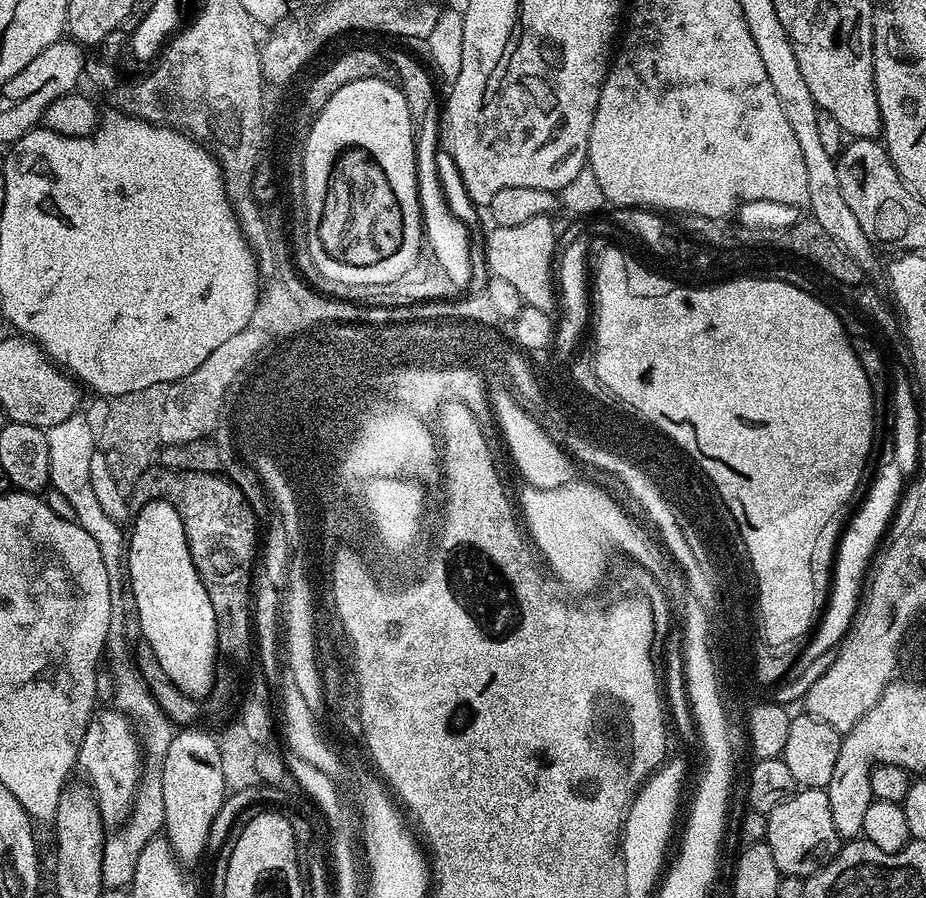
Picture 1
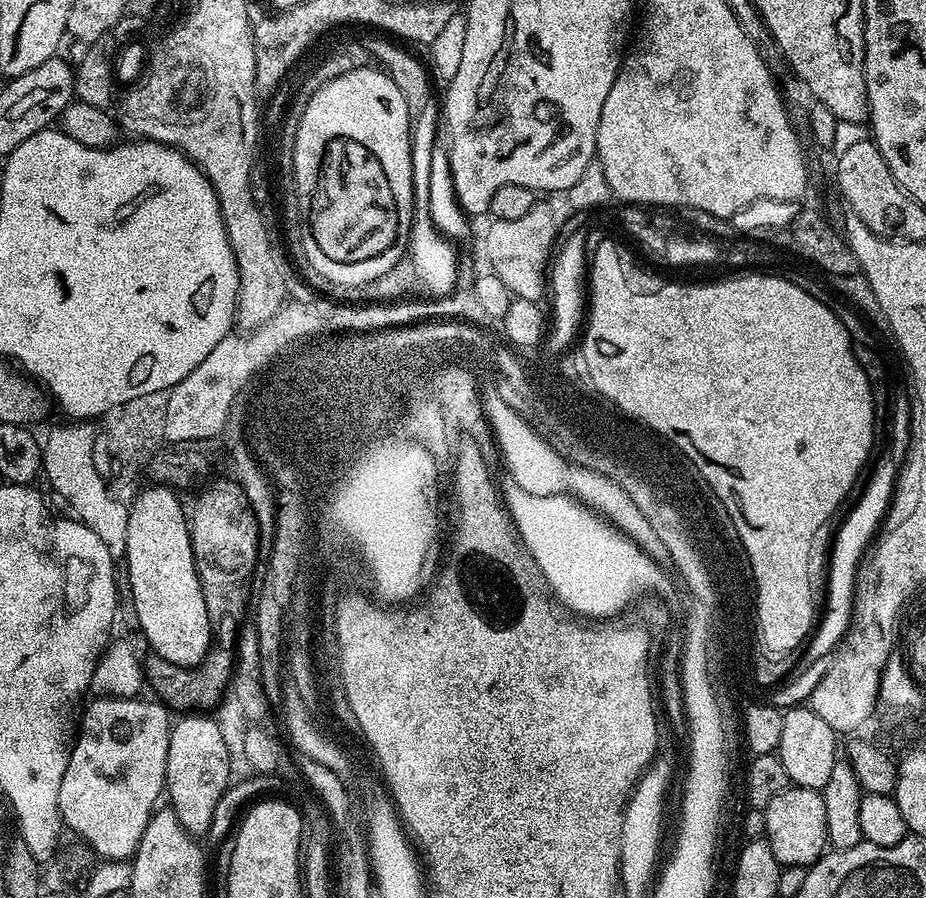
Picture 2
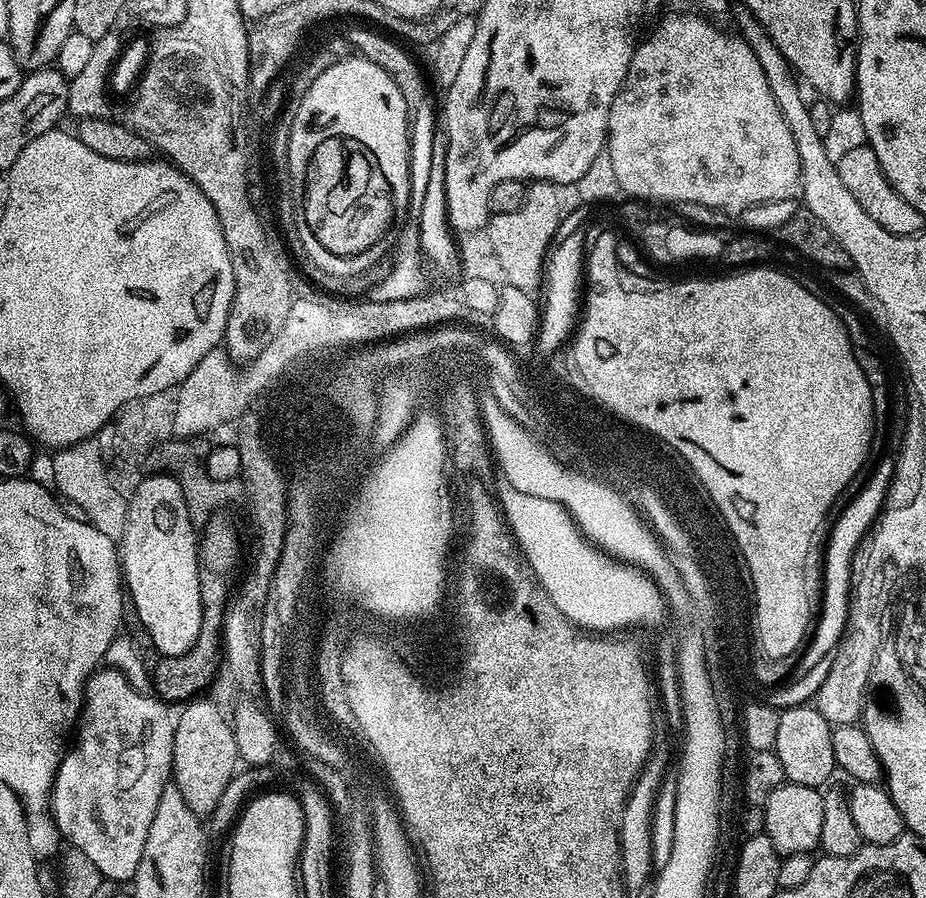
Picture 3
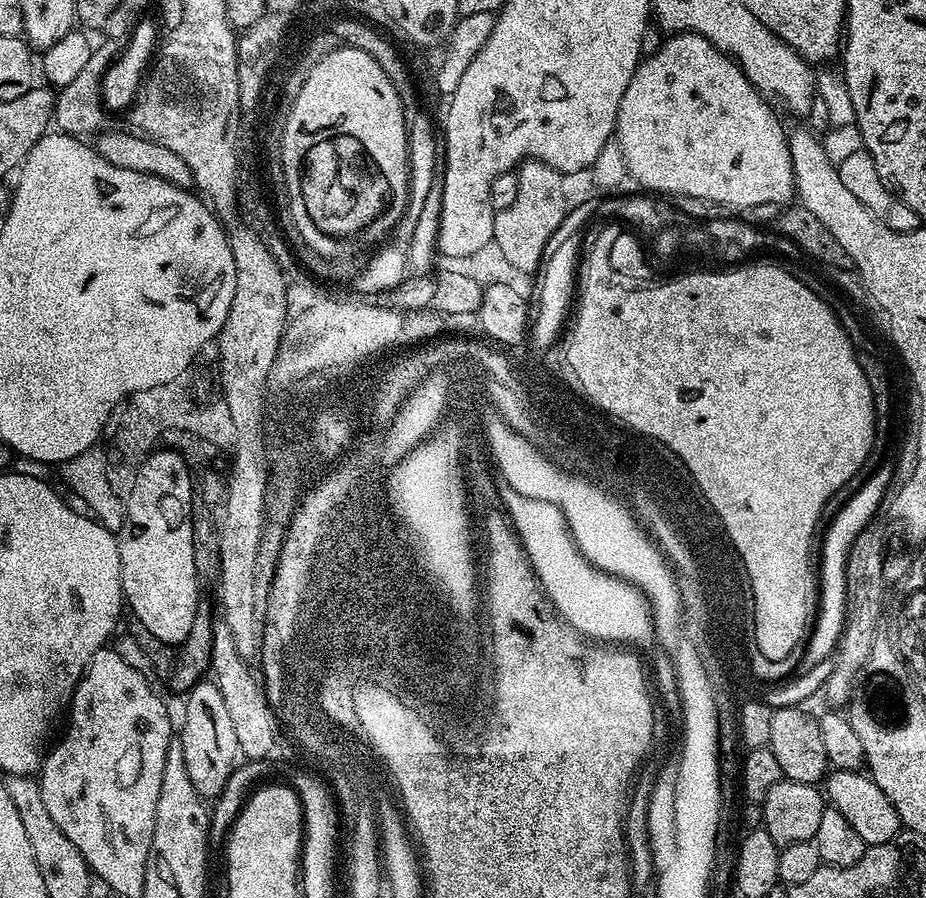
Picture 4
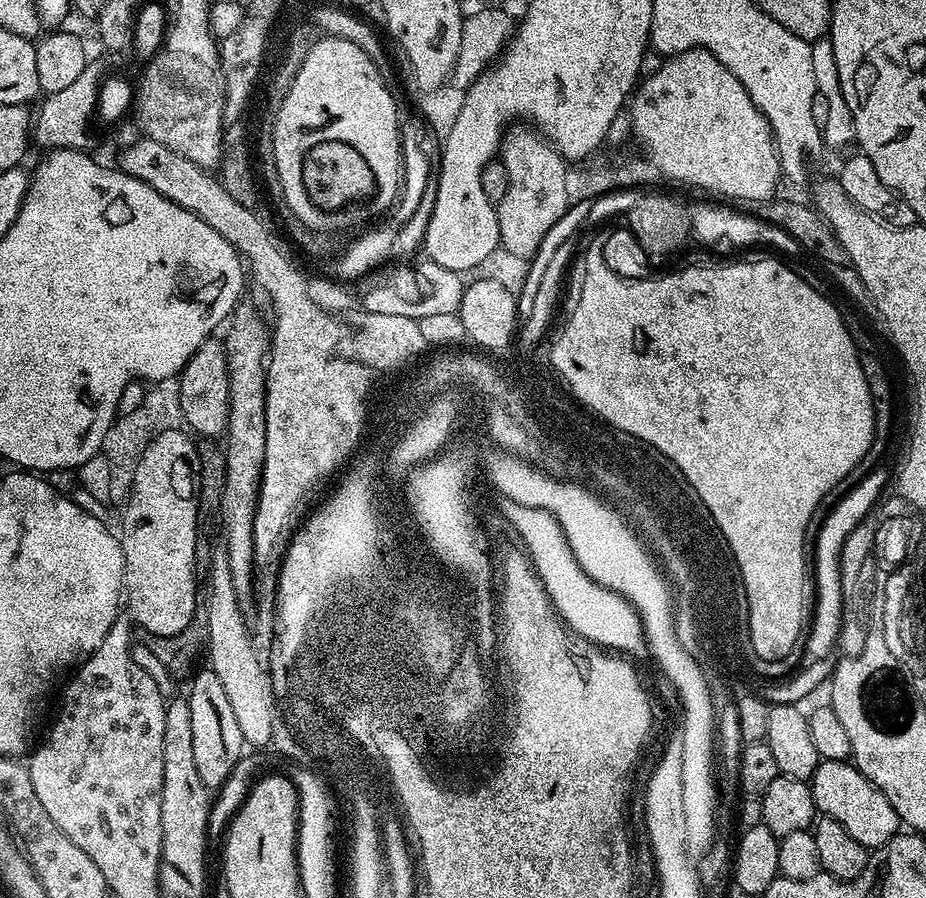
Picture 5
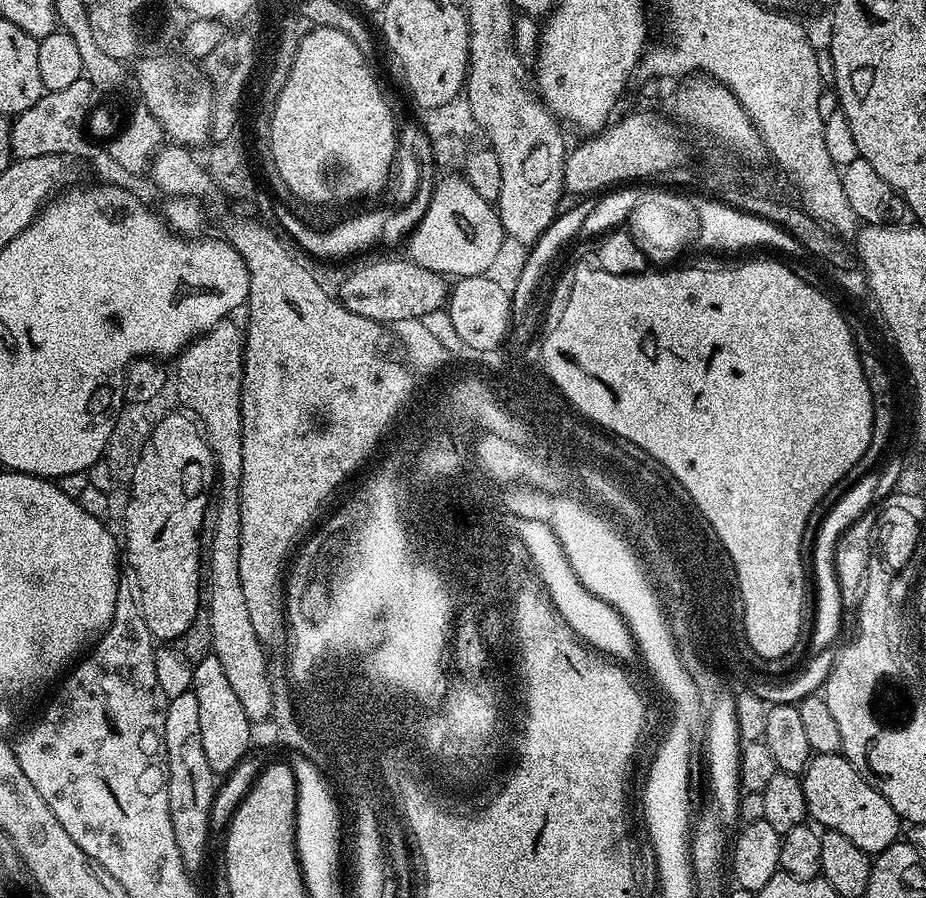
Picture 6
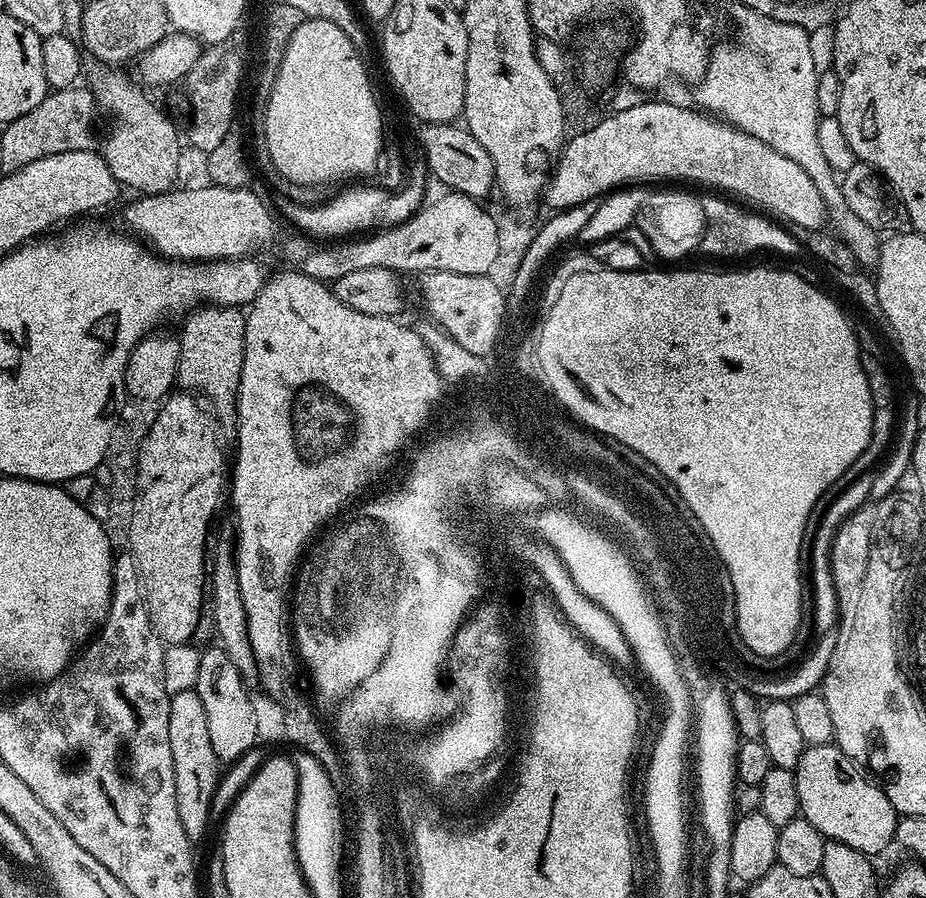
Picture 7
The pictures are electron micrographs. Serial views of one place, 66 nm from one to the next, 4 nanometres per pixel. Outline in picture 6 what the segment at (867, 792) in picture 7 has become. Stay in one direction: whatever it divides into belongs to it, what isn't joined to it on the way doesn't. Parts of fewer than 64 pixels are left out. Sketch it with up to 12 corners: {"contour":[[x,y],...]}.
{"contour":[[843,754],[802,773],[809,817],[869,854],[901,839],[894,806]]}

